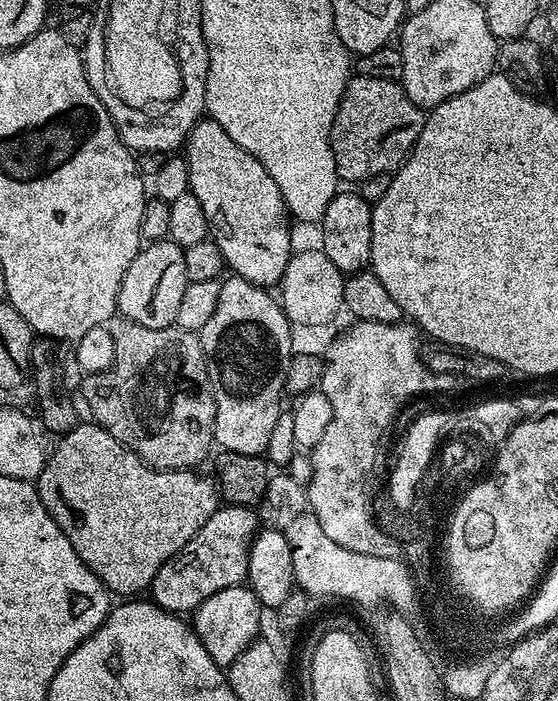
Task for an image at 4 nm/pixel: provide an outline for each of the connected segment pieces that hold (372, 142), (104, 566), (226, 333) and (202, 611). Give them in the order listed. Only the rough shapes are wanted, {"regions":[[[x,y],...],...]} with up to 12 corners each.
{"regions":[[[353,75],[332,123],[337,177],[395,173],[425,109]],[[99,424],[59,437],[42,506],[132,598],[206,526],[218,484]],[[235,274],[198,333],[214,440],[264,456],[294,353],[279,299]],[[235,584],[202,601],[190,623],[216,664],[261,635],[260,599]]]}

